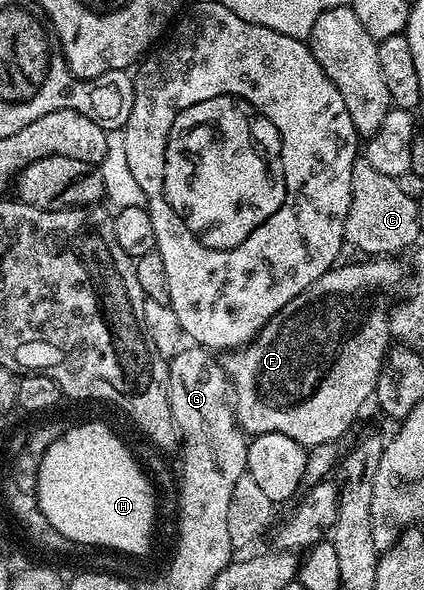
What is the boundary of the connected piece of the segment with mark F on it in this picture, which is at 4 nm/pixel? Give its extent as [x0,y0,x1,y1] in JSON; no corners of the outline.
[228,257,402,449]

